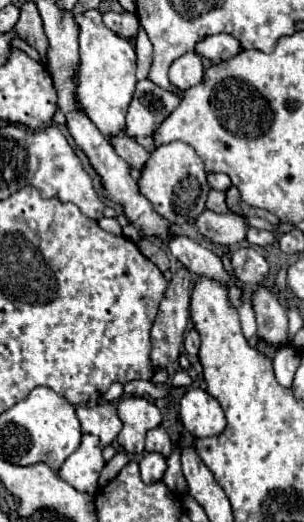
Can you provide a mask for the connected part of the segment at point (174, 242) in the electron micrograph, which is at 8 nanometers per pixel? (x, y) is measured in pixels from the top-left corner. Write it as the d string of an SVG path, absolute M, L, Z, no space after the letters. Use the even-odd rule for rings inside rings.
M170 234L166 238L166 244L168 244L172 256L176 256L196 276L210 276L210 278L216 278L218 282L226 284L230 288L230 302L234 306L240 306L242 292L230 282L228 272L222 268L220 258L212 250L200 246L198 242L190 240L188 236L176 236L176 234Z

